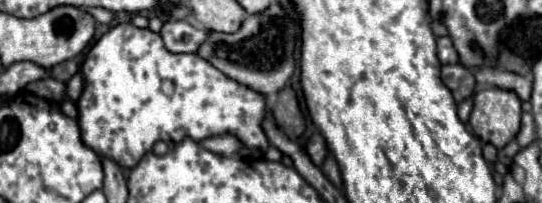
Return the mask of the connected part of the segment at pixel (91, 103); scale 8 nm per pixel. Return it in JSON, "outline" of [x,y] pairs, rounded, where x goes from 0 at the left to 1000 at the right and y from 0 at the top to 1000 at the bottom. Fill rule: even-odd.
{"outline":[[[227,113],[227,123],[205,133],[205,143],[201,143],[183,202],[175,202],[175,222],[164,241],[164,261],[161,261],[161,281],[157,281],[153,320],[149,320],[149,369],[153,369],[153,389],[157,389],[153,458],[149,458],[149,478],[142,488],[142,547],[146,547],[142,606],[146,606],[146,635],[149,635],[149,695],[153,695],[164,734],[179,744],[179,764],[208,783],[223,833],[245,833],[245,823],[256,803],[256,783],[264,773],[264,754],[275,754],[279,724],[282,724],[293,685],[304,695],[304,704],[330,704],[330,695],[338,695],[341,675],[352,675],[356,695],[375,695],[375,685],[382,685],[382,675],[426,655],[426,665],[434,665],[434,675],[437,675],[452,724],[459,724],[459,734],[493,734],[493,724],[496,724],[493,665],[489,665],[489,645],[485,645],[485,626],[482,626],[482,616],[485,616],[485,586],[489,586],[489,567],[493,567],[493,478],[482,468],[478,448],[459,448],[459,429],[452,429],[452,419],[437,409],[437,399],[423,389],[419,369],[408,369],[408,350],[400,350],[389,310],[378,310],[378,291],[371,291],[363,261],[334,261],[334,271],[327,271],[327,261],[308,251],[304,222],[301,222],[301,202],[297,202],[297,182],[293,182],[293,163],[282,163],[275,133],[271,133],[271,143],[256,143],[256,133],[242,123],[242,113]],[[304,389],[315,399],[319,429],[323,429],[319,458],[312,458],[312,468],[301,458],[301,438],[297,438],[297,419],[301,419]]]}

